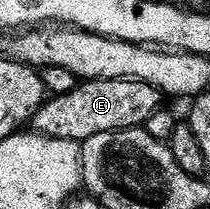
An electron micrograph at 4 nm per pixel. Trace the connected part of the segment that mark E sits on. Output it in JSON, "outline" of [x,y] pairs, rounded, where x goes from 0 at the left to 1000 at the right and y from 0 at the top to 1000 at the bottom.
{"outline":[[[410,383],[290,459],[252,455],[171,536],[167,627],[200,651],[395,679],[448,641],[686,612],[771,517],[771,450],[733,411],[652,383]]]}

